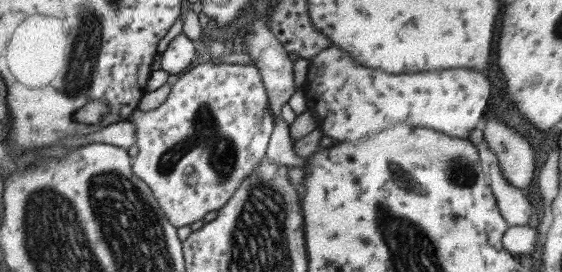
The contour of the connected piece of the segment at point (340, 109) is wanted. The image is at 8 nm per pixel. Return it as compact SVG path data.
M332 45L331 47L328 47L328 49L324 49L324 51L316 53L316 55L309 60L309 64L307 65L307 75L303 83L302 92L305 97L307 109L313 114L317 128L324 136L332 138L332 140L338 142L356 142L357 140L364 140L374 133L388 130L390 127L405 122L409 122L411 127L432 129L433 131L438 131L440 134L448 135L452 138L468 140L470 131L476 128L476 125L478 125L480 118L483 116L483 113L488 107L487 101L488 97L490 97L490 85L488 81L486 81L486 77L484 77L484 75L474 73L474 71L470 71L470 69L444 69L444 71L428 70L416 73L409 72L408 74L388 74L378 68L374 69L366 65L361 65L356 62L356 60L354 60L348 52Z

